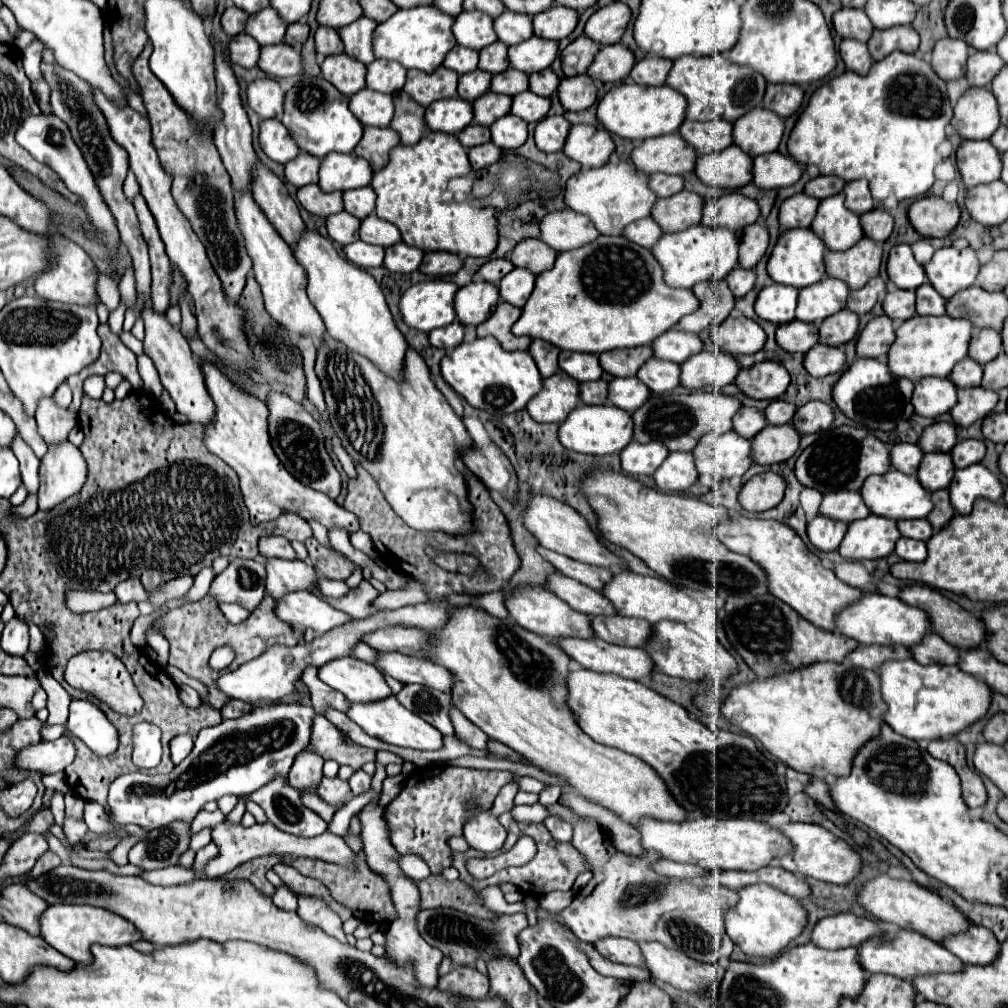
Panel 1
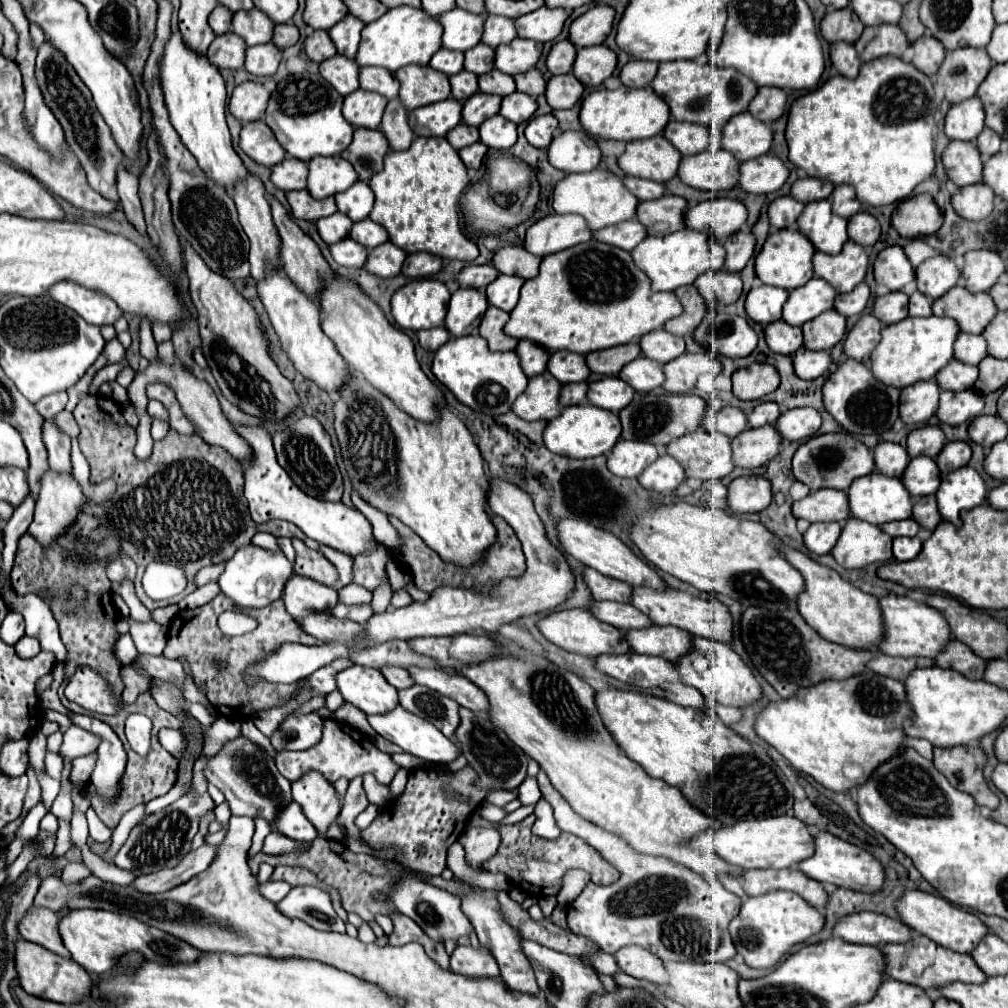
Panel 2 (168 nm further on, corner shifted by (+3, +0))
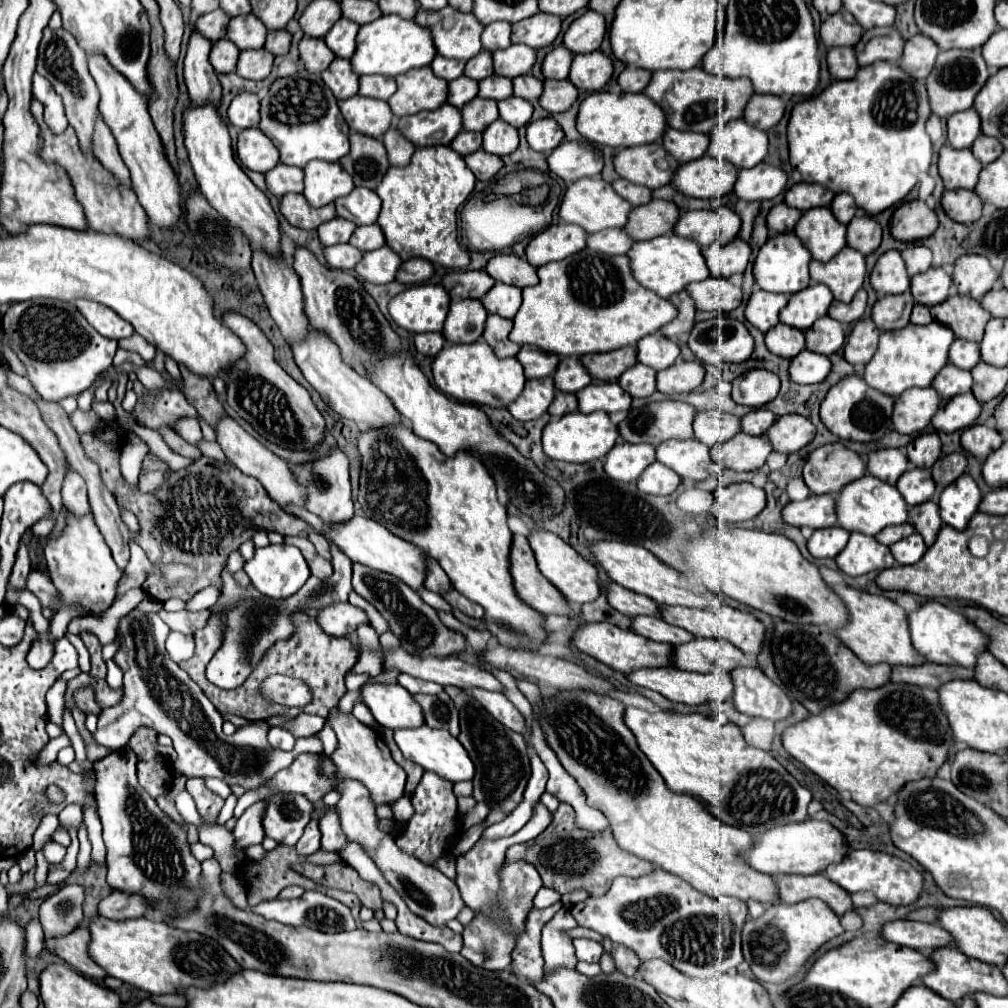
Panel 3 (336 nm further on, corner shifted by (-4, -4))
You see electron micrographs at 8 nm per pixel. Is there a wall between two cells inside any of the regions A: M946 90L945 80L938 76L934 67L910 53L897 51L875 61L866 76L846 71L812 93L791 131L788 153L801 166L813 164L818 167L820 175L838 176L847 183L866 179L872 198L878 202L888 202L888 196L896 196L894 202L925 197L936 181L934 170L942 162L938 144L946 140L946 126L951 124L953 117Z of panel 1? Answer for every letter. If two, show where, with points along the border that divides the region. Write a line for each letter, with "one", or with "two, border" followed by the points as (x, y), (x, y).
A: one

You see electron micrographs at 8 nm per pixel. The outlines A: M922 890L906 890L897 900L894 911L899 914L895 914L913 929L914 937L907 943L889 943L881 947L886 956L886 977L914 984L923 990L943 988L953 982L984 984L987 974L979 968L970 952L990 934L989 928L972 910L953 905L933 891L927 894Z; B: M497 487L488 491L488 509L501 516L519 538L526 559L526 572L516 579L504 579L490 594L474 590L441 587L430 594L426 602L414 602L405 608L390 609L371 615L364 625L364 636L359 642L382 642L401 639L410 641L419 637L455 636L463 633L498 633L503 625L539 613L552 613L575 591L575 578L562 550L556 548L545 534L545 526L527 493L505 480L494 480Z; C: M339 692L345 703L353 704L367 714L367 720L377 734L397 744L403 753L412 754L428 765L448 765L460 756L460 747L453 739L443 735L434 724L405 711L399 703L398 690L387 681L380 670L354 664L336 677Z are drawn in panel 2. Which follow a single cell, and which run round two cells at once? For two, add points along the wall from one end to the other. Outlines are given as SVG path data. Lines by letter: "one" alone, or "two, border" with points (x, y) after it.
A: two, border (914, 933), (918, 932), (926, 935), (951, 950), (969, 954)
B: one
C: two, border (399, 706), (397, 705), (385, 713), (368, 715)

